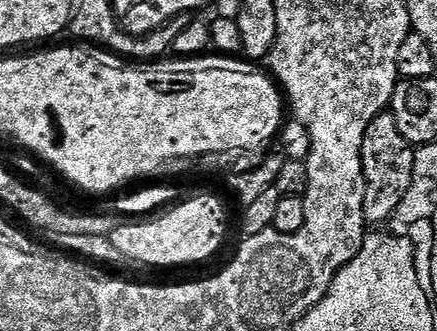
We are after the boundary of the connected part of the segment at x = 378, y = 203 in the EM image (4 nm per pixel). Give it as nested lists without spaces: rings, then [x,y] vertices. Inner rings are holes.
[[[392,112],[380,113],[367,127],[367,135],[363,135],[363,179],[365,180],[365,219],[370,226],[381,227],[393,216],[393,212],[403,203],[407,191],[411,191],[415,159],[414,146],[403,139]]]

